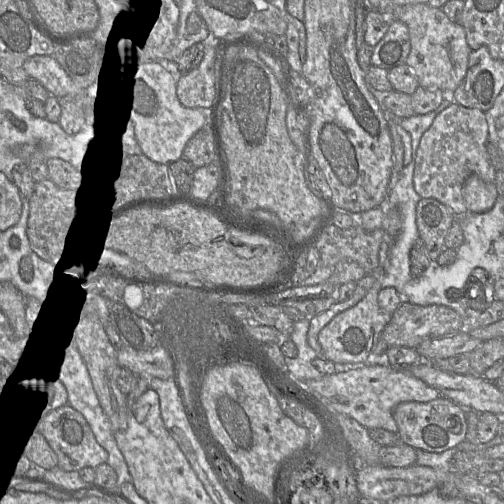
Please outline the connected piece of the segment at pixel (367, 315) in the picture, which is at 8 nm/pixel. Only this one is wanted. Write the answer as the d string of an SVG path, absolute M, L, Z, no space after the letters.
M375 281L365 297L355 306L337 314L318 334L322 356L335 364L349 363L365 365L369 354L380 337L390 316L378 304L378 294L382 289L380 281Z

